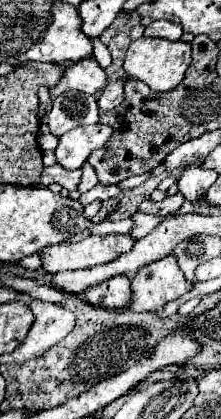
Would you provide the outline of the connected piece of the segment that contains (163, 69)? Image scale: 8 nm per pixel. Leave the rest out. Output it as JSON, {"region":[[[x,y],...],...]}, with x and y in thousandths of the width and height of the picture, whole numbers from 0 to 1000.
{"region":[[[633,88],[588,103],[561,136],[561,169],[588,189],[652,193],[688,217],[769,217],[833,189],[833,174],[860,155],[860,103],[760,98],[760,93],[679,93]]]}

